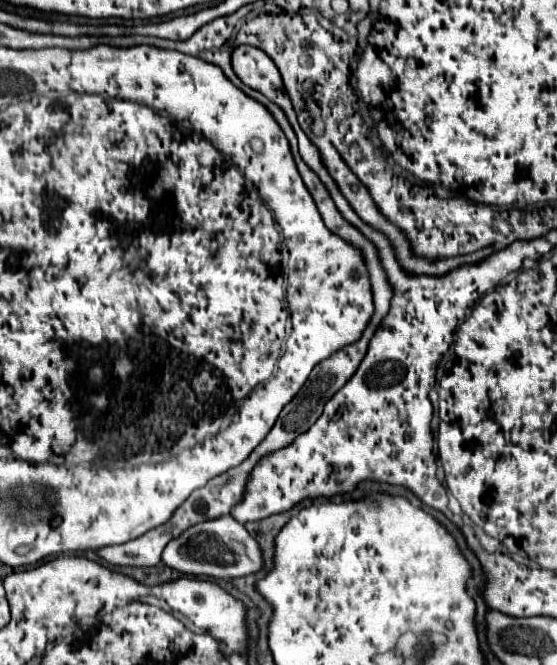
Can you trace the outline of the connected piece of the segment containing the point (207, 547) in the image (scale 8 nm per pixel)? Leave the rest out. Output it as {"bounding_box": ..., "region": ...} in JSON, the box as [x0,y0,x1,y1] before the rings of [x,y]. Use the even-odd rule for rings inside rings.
{"bounding_box":[162,515,262,579],"region":[[[222,515],[218,519],[188,527],[180,533],[180,537],[170,541],[162,553],[162,563],[184,575],[232,579],[256,573],[262,567],[262,553],[258,543],[232,515]]]}

